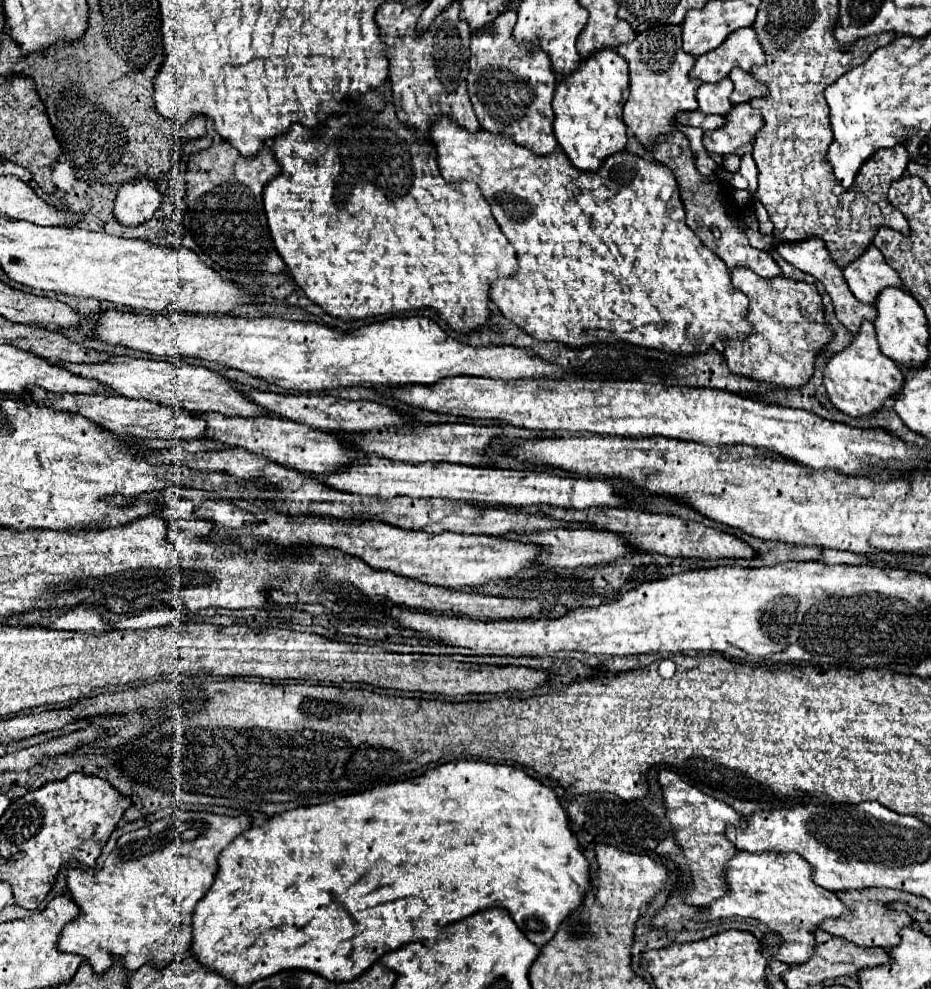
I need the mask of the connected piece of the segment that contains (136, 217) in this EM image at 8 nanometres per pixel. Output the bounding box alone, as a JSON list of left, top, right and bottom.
[114,179,164,225]

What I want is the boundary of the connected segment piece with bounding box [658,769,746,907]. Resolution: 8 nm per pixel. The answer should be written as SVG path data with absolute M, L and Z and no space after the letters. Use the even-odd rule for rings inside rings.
M660 771L658 781L664 791L664 801L666 801L666 817L672 823L672 829L676 833L678 845L682 847L688 865L692 869L694 877L694 889L692 893L686 895L688 905L696 907L708 907L712 901L724 897L728 893L728 883L726 883L726 863L738 853L738 849L728 841L726 829L736 827L736 829L746 829L746 819L734 811L730 805L724 801L718 801L696 787L684 783L674 771Z

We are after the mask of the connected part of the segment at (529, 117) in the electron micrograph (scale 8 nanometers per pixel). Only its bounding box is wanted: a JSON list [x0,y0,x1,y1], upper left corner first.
[468,11,558,155]

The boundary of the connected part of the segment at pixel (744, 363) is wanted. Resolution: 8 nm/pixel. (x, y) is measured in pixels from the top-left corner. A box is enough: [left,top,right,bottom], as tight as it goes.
[724,267,832,387]

